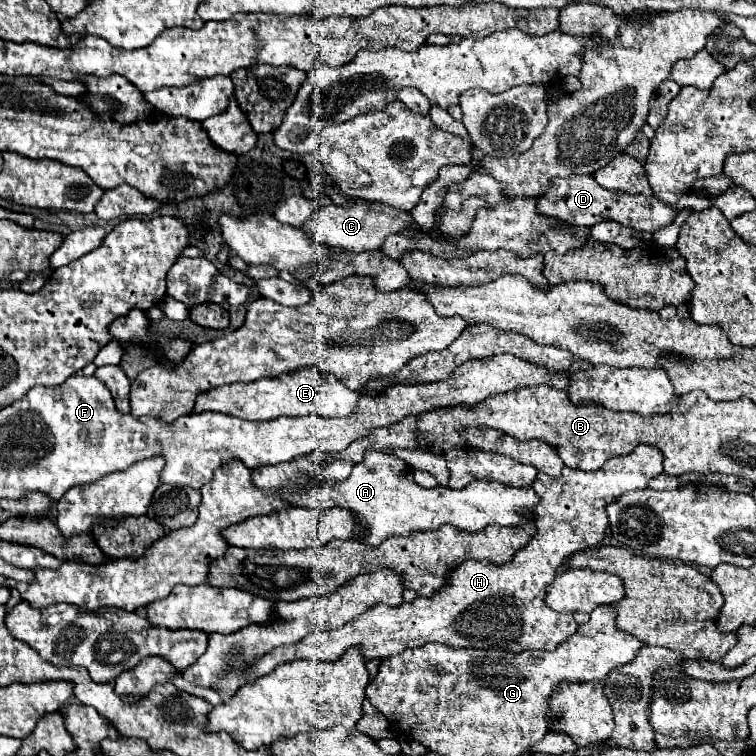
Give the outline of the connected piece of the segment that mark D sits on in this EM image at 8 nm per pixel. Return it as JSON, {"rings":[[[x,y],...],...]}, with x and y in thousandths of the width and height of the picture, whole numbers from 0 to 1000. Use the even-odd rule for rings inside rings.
{"rings":[[[762,230],[759,235],[733,235],[733,241],[728,241],[728,251],[722,251],[722,257],[717,257],[712,262],[712,280],[714,283],[751,294],[757,299],[778,299],[780,302],[796,291],[812,291],[812,294],[820,294],[823,299],[839,302],[844,307],[860,307],[860,310],[865,310],[873,302],[886,299],[892,294],[897,278],[902,278],[902,275],[931,278],[939,272],[942,272],[939,265],[929,262],[929,257],[907,257],[902,262],[902,267],[897,267],[894,272],[873,267],[865,259],[852,262],[849,257],[841,257],[841,259],[812,257],[812,254],[796,249],[786,238],[786,233],[780,233],[780,230]]]}

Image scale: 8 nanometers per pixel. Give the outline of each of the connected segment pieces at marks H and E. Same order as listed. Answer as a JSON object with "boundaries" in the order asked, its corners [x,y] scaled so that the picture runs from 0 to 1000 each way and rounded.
{"boundaries":[[[[847,587],[836,601],[807,606],[794,622],[770,624],[743,619],[738,632],[728,632],[712,624],[704,646],[717,659],[709,677],[712,706],[669,746],[651,746],[646,741],[619,741],[606,749],[595,770],[571,791],[553,788],[545,799],[529,799],[524,804],[497,799],[468,820],[458,823],[447,833],[415,836],[386,854],[370,854],[344,870],[325,892],[302,892],[286,905],[291,918],[307,921],[328,897],[344,897],[360,889],[368,878],[407,870],[442,876],[458,857],[474,854],[484,873],[513,870],[534,862],[537,857],[561,854],[563,849],[582,849],[601,857],[653,857],[669,862],[693,860],[733,860],[741,849],[754,844],[765,825],[759,815],[738,812],[720,799],[722,775],[733,767],[735,754],[746,738],[775,725],[786,725],[796,717],[804,701],[802,669],[815,664],[820,653],[831,648],[849,648],[862,632],[876,624],[876,598],[868,590]]],[[[399,487],[399,489],[392,489],[389,495],[376,495],[370,500],[349,500],[349,503],[341,503],[341,505],[331,505],[331,508],[304,508],[304,511],[283,513],[283,516],[262,524],[257,545],[280,542],[280,545],[296,545],[296,548],[304,548],[304,550],[315,550],[315,553],[323,553],[323,556],[362,556],[368,550],[405,550],[405,548],[421,548],[421,550],[460,550],[474,537],[474,529],[476,526],[481,526],[481,524],[500,526],[508,519],[511,516],[495,516],[495,521],[474,521],[468,516],[460,516],[458,511],[452,511],[444,503],[431,505],[418,487]]]]}

